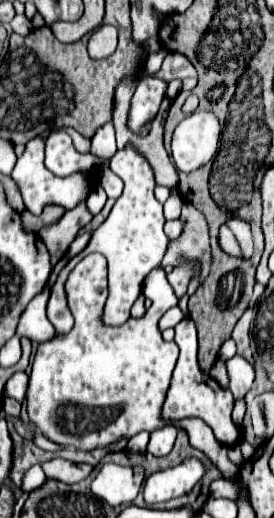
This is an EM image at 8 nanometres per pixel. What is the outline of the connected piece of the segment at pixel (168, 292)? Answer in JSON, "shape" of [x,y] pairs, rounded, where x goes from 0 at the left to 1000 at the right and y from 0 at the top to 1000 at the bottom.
{"shape":[[[361,488],[318,492],[259,523],[259,531],[237,546],[237,562],[245,562],[259,604],[274,612],[274,631],[259,643],[208,647],[186,658],[150,662],[135,670],[135,681],[128,681],[128,693],[113,705],[106,751],[99,751],[106,809],[186,851],[201,851],[230,863],[266,863],[266,867],[296,867],[296,871],[339,871],[354,863],[420,855],[449,844],[478,847],[485,840],[500,840],[515,832],[558,836],[558,832],[588,828],[595,820],[631,820],[646,828],[668,828],[690,840],[690,855],[712,867],[741,871],[807,905],[821,925],[865,925],[872,902],[828,886],[828,867],[807,855],[792,855],[770,824],[748,813],[734,813],[734,809],[624,813],[624,809],[595,809],[595,801],[588,801],[588,786],[602,774],[602,759],[617,751],[624,720],[631,720],[631,708],[639,708],[646,685],[653,685],[646,666],[595,658],[588,639],[573,635],[573,620],[588,616],[588,608],[653,585],[646,569],[631,569],[631,554],[617,554],[609,527],[595,519],[566,519],[529,539],[522,568],[533,575],[551,577],[551,593],[536,597],[536,608],[522,616],[507,616],[507,620],[471,616],[442,631],[383,631],[383,627],[369,627],[369,600],[376,600],[376,589],[394,571],[391,523],[391,502]]]}

